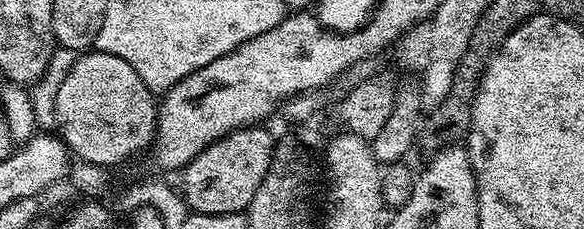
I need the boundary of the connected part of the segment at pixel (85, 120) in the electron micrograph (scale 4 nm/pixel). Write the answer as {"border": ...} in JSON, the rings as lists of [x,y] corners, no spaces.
{"border":[[[97,49],[74,57],[67,80],[59,84],[59,96],[55,96],[55,116],[60,139],[80,161],[112,168],[140,146],[152,143],[158,103],[128,57]]]}

